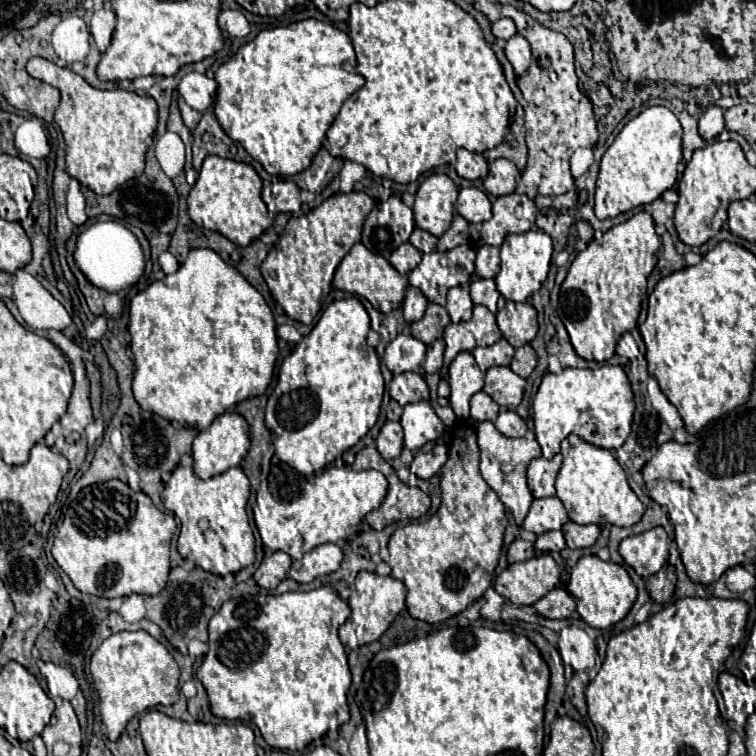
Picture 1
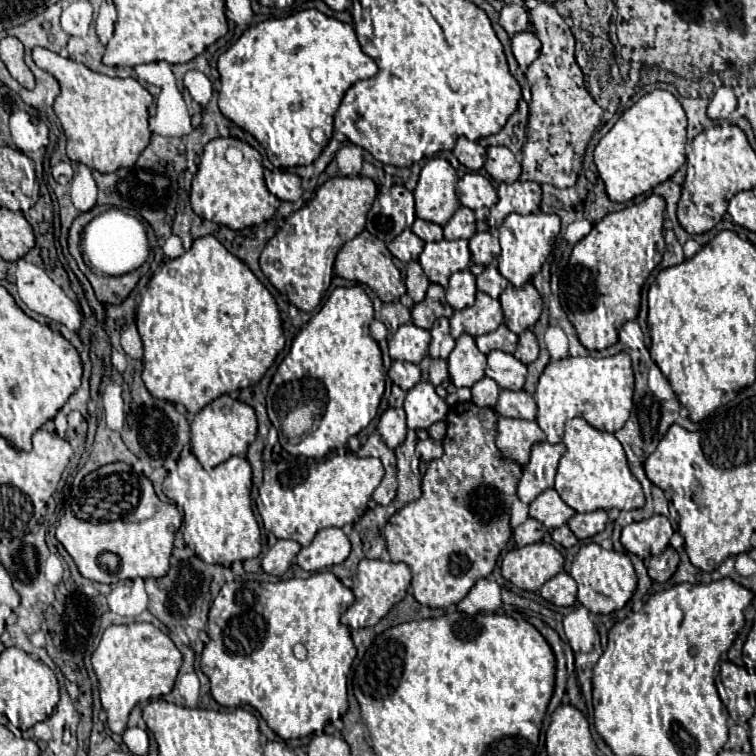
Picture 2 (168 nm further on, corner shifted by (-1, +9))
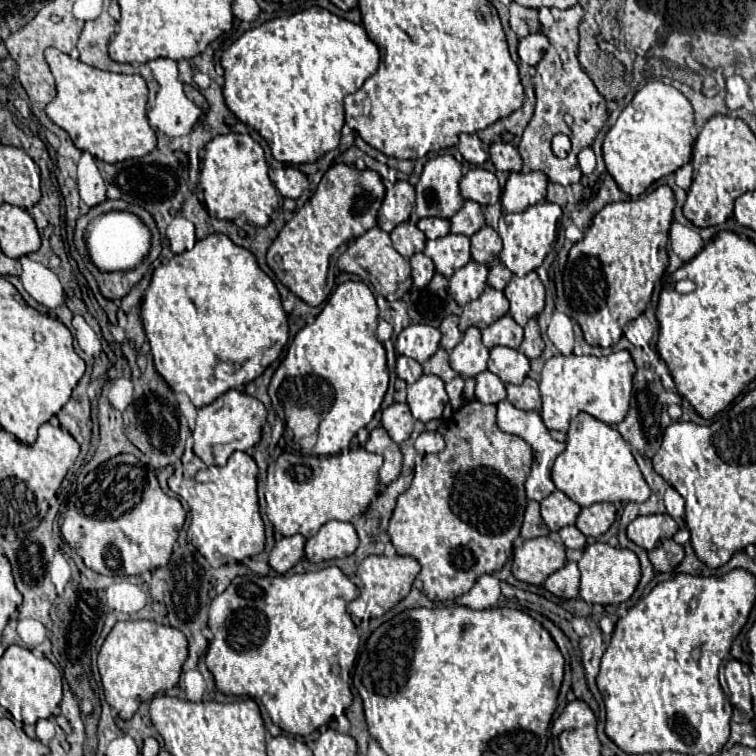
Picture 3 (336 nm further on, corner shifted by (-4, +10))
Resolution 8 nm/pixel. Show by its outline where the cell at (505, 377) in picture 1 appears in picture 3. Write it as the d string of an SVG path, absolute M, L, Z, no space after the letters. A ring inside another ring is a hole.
M493 347L489 357L489 371L503 383L521 383L529 375L529 359L511 347Z

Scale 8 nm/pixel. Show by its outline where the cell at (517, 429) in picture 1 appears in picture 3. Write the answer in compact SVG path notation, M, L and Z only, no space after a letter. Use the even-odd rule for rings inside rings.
M525 377L521 385L507 385L507 399L517 405L517 409L539 411L541 409L541 395L539 383L531 377Z

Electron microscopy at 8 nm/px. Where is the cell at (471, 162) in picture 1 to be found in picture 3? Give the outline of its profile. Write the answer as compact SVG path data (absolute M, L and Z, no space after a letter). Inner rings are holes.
M461 133L457 147L459 147L463 159L467 159L473 165L483 165L489 159L489 145L485 145L475 133L473 135Z

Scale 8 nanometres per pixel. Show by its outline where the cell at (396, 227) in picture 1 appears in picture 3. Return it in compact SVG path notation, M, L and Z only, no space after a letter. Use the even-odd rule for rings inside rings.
M397 181L383 199L383 205L377 215L377 225L391 233L399 223L409 221L415 207L415 189L407 181Z

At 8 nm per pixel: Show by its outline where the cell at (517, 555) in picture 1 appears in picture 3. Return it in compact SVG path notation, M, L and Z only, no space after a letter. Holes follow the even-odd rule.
M529 501L527 509L525 509L523 527L521 527L521 537L523 539L533 539L533 537L541 537L541 535L549 535L549 527L541 519L539 503L537 501Z

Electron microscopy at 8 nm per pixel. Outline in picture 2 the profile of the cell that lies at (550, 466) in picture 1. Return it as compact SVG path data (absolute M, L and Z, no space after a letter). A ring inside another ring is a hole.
M540 442L532 446L530 462L522 472L522 480L518 484L518 498L524 504L530 504L538 494L554 486L554 476L558 468L558 460L564 456L564 444L548 444Z

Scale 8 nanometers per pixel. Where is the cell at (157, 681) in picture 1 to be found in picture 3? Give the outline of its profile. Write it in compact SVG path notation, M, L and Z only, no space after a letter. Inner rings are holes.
M147 619L119 621L107 635L99 651L99 659L97 659L107 703L119 711L121 719L131 719L143 701L151 699L157 691L167 691L177 685L185 659L187 659L187 637L179 629L169 627L169 625L159 625Z

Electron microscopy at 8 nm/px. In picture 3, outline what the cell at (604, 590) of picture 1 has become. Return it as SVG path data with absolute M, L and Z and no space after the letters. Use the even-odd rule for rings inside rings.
M589 543L583 551L583 557L579 559L579 571L581 571L581 585L579 585L579 597L587 603L601 603L601 605L613 605L627 601L639 579L641 579L641 567L639 559L633 551L611 547L607 543Z

